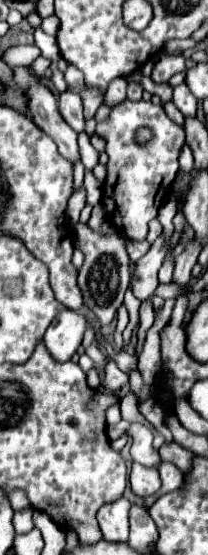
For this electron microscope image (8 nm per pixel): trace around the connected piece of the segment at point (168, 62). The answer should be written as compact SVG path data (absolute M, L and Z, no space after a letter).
M164 55L156 65L154 65L154 71L152 71L152 79L156 83L164 83L168 81L174 73L178 71L184 71L186 65L184 65L184 57L174 57L174 55Z

